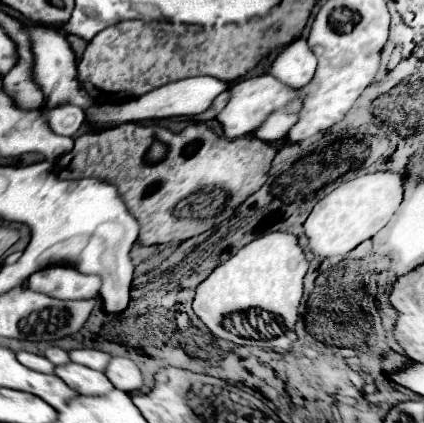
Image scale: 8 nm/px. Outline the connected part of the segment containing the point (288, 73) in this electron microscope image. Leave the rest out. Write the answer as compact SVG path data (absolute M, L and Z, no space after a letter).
M299 37L271 59L267 73L291 87L303 87L311 81L315 67L317 59L313 51L309 49L307 41Z

